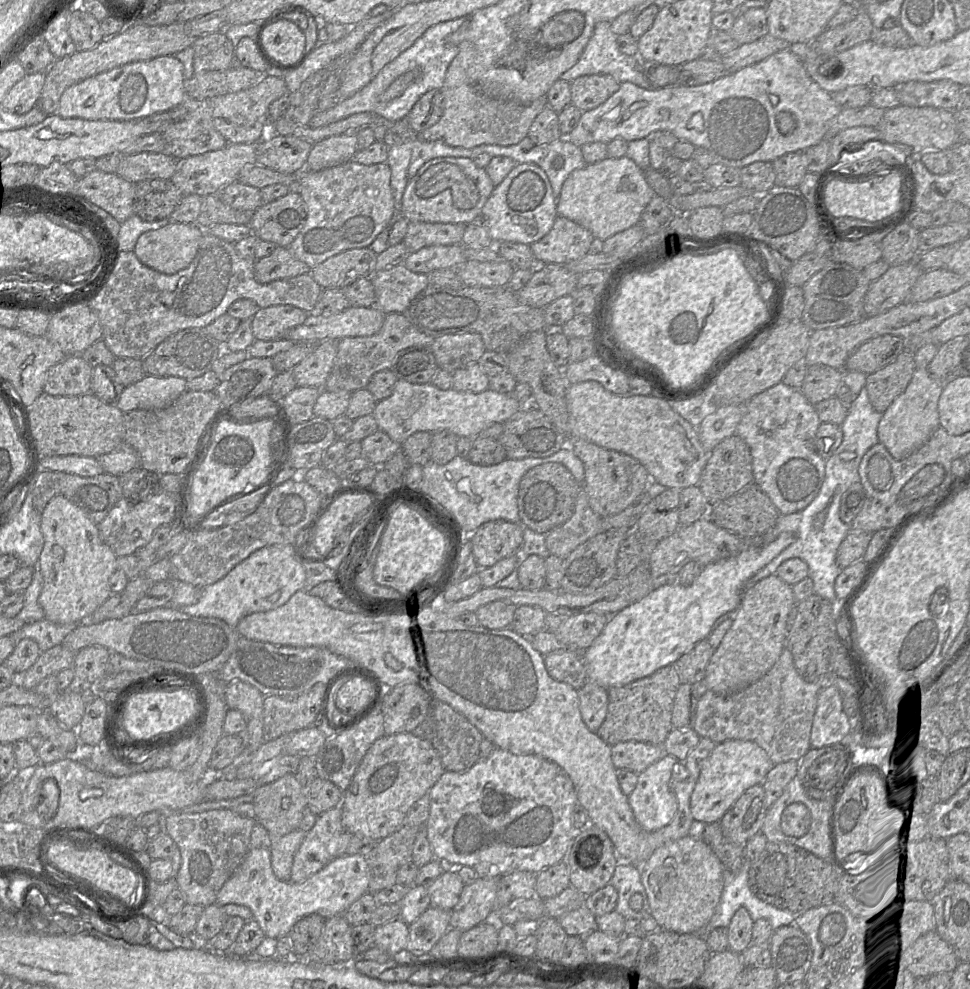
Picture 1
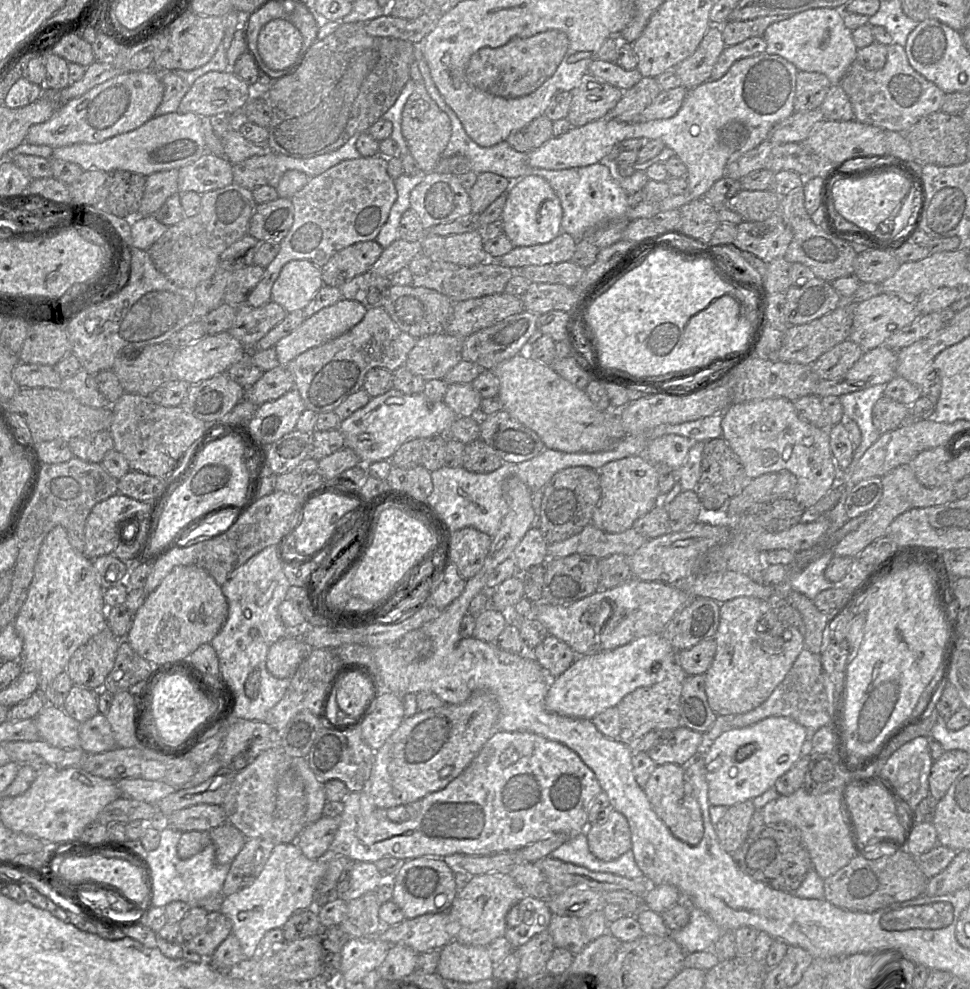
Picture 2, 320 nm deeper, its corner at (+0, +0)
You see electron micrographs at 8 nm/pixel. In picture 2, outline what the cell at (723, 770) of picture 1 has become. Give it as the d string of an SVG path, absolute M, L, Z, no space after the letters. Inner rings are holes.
M771 716L743 728L730 728L712 741L704 753L708 800L712 806L731 807L752 800L773 787L775 781L786 773L801 756L801 748L811 733L789 717Z

